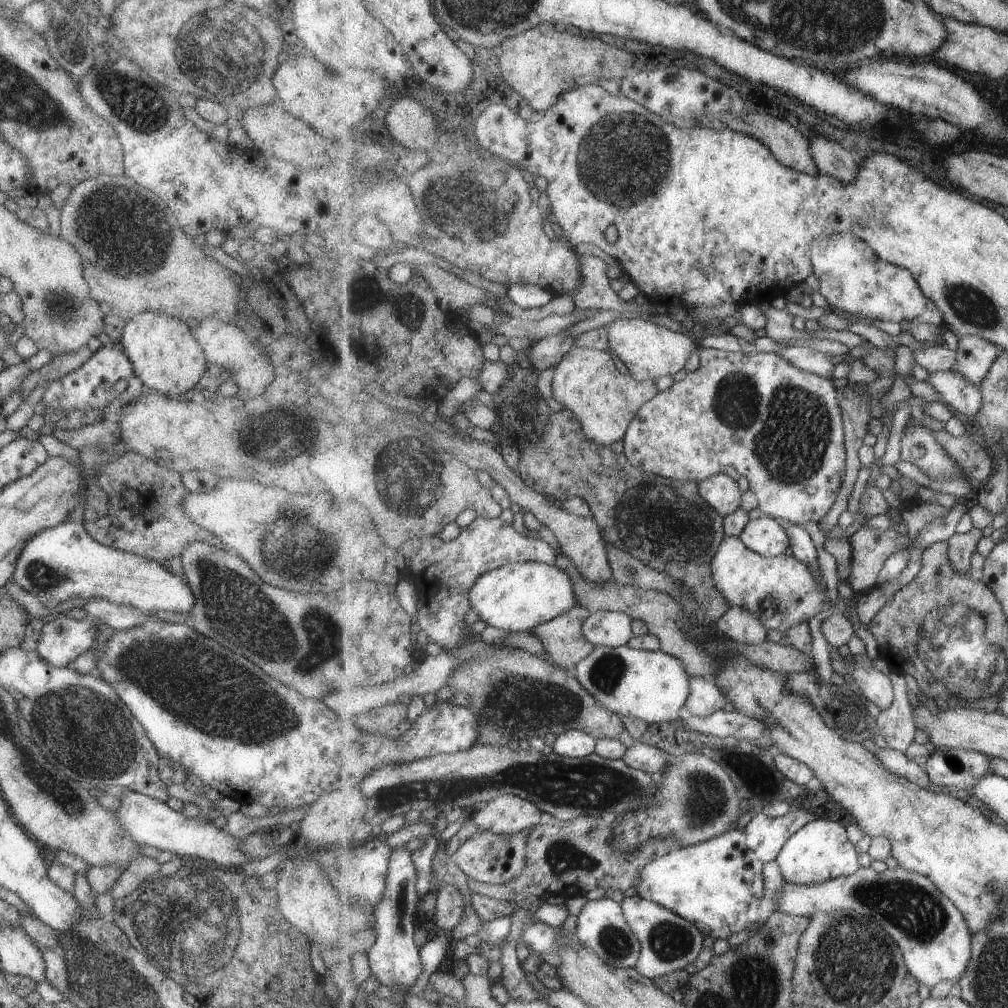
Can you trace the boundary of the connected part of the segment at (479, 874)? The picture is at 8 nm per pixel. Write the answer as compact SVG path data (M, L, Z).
M534 828L521 830L517 834L505 834L489 832L483 829L477 830L463 844L460 844L453 854L453 865L470 878L487 882L489 884L507 884L518 878L527 864L527 838Z

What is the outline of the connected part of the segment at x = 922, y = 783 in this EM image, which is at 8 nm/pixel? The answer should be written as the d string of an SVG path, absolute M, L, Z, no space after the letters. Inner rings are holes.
M887 747L882 749L881 752L877 752L876 758L885 769L895 775L907 778L923 789L932 784L927 770L919 766L918 763L912 762L905 753Z

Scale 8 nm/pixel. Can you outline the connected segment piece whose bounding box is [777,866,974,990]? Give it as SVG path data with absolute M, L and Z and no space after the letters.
M900 866L895 870L887 868L883 872L862 867L853 875L841 876L821 885L787 883L781 888L777 906L779 912L809 918L815 912L831 913L836 909L852 909L871 916L900 945L909 973L930 990L944 981L959 984L972 960L974 935L960 909L933 880Z

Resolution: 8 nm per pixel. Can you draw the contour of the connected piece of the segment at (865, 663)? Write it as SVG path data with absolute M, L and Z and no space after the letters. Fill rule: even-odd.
M854 656L854 667L850 670L861 693L882 712L892 708L895 701L895 686L890 676L871 668L867 656Z

